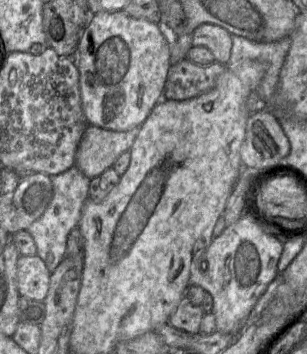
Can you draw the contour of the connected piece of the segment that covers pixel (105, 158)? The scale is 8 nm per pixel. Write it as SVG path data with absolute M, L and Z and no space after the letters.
M88 125L75 155L75 166L90 180L101 175L121 154L130 151L139 129L113 131Z

